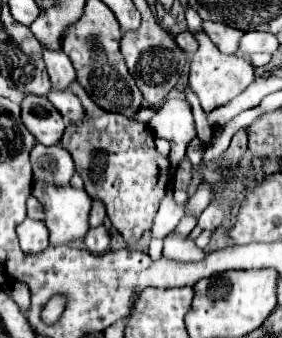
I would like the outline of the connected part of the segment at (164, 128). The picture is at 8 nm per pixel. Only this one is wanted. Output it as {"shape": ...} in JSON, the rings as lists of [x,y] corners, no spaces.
{"shape":[[[168,97],[150,119],[150,129],[156,137],[168,139],[172,143],[170,163],[176,167],[186,155],[188,143],[196,137],[196,127],[192,119],[192,107],[182,97]]]}

